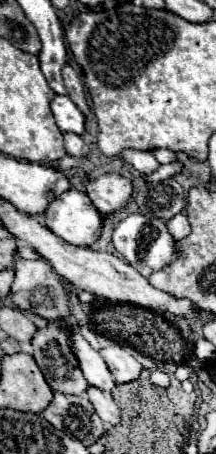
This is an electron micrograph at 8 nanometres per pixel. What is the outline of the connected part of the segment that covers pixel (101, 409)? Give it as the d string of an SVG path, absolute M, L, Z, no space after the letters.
M88 387L86 393L88 393L88 397L90 397L90 401L92 401L94 409L96 409L96 413L100 415L100 419L108 427L120 423L120 407L114 403L114 399L112 399L110 393L104 393L104 391L94 389L94 387Z

